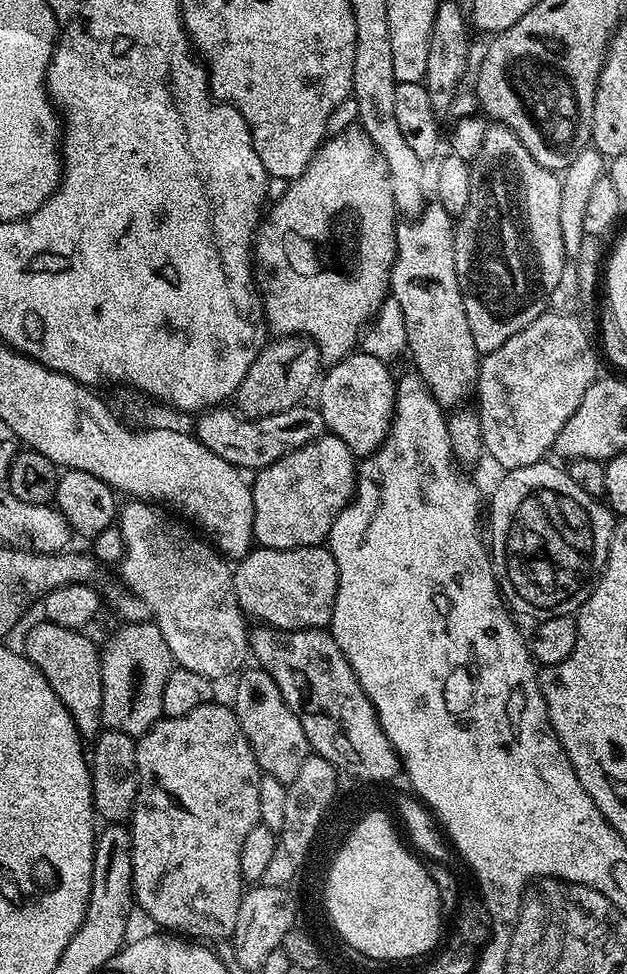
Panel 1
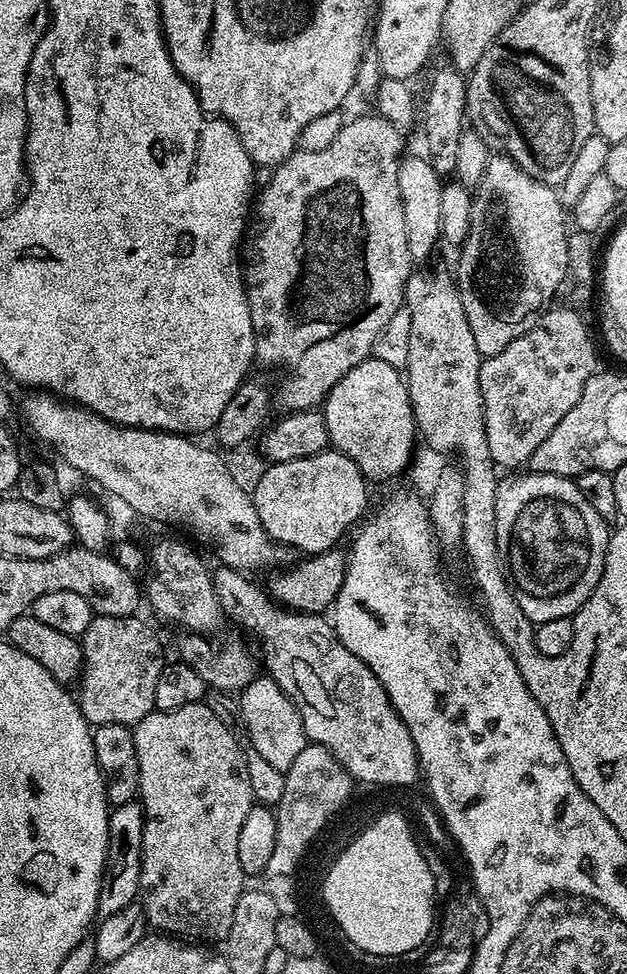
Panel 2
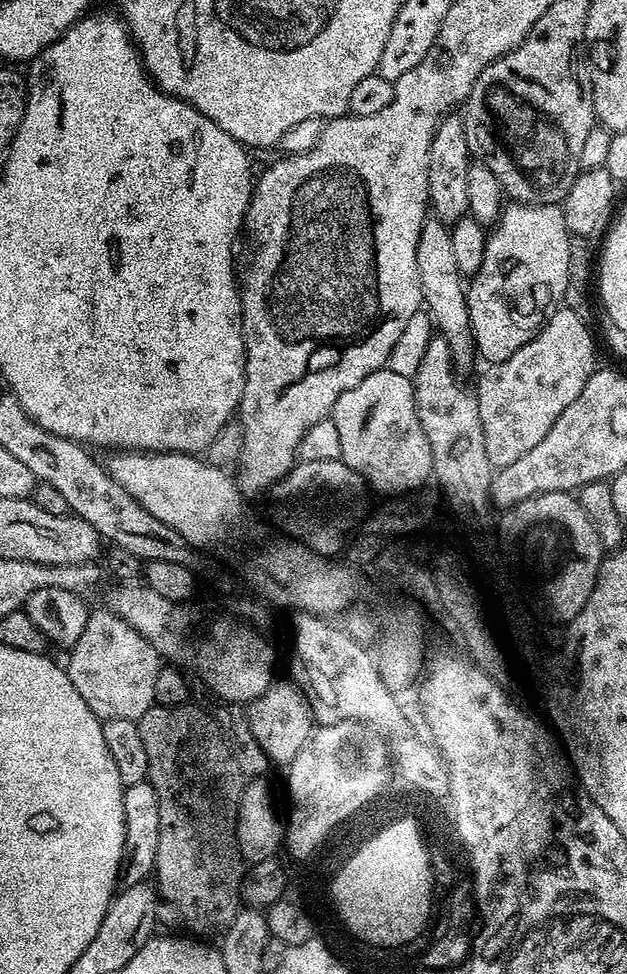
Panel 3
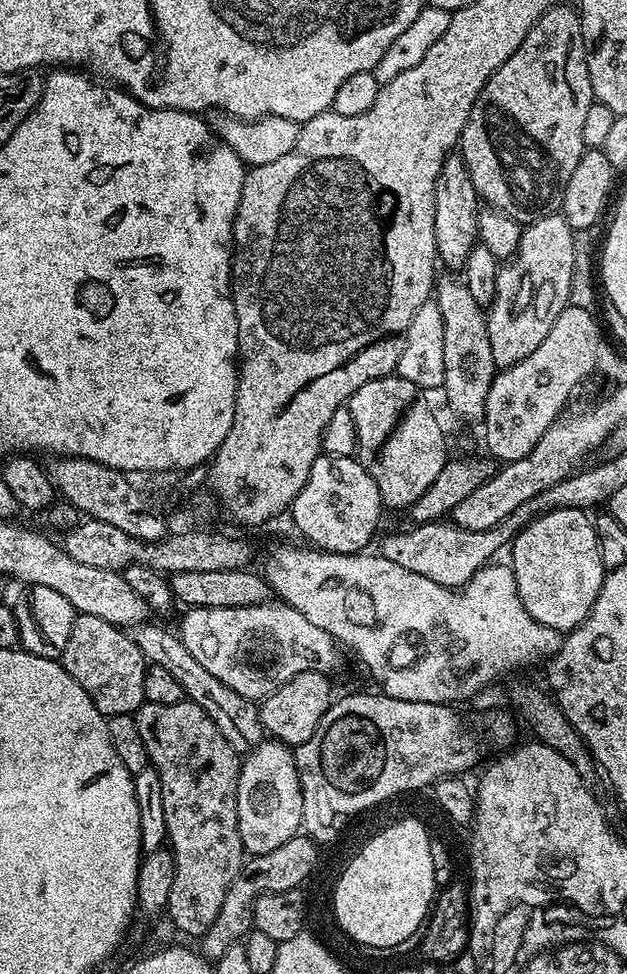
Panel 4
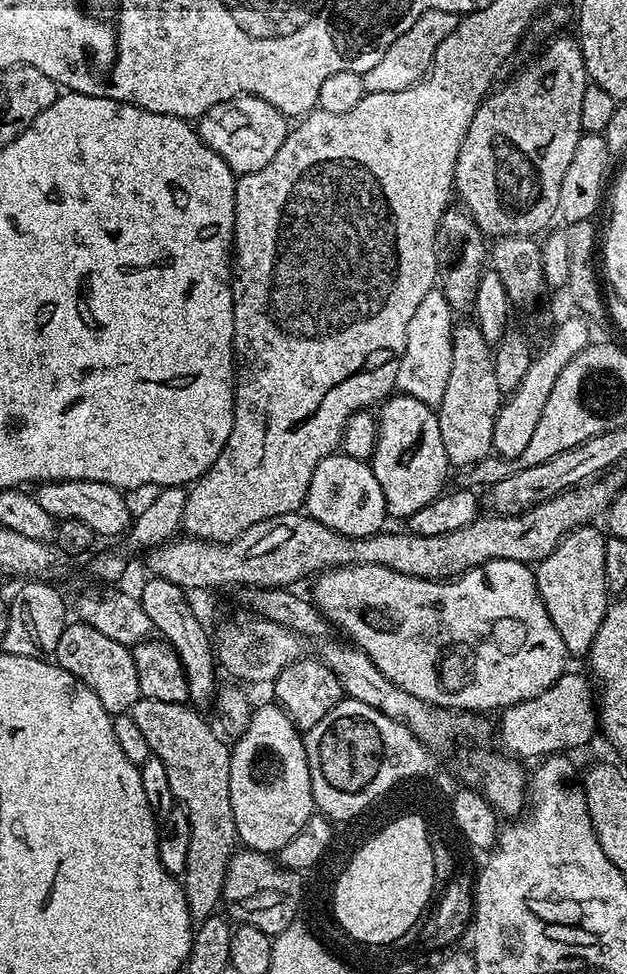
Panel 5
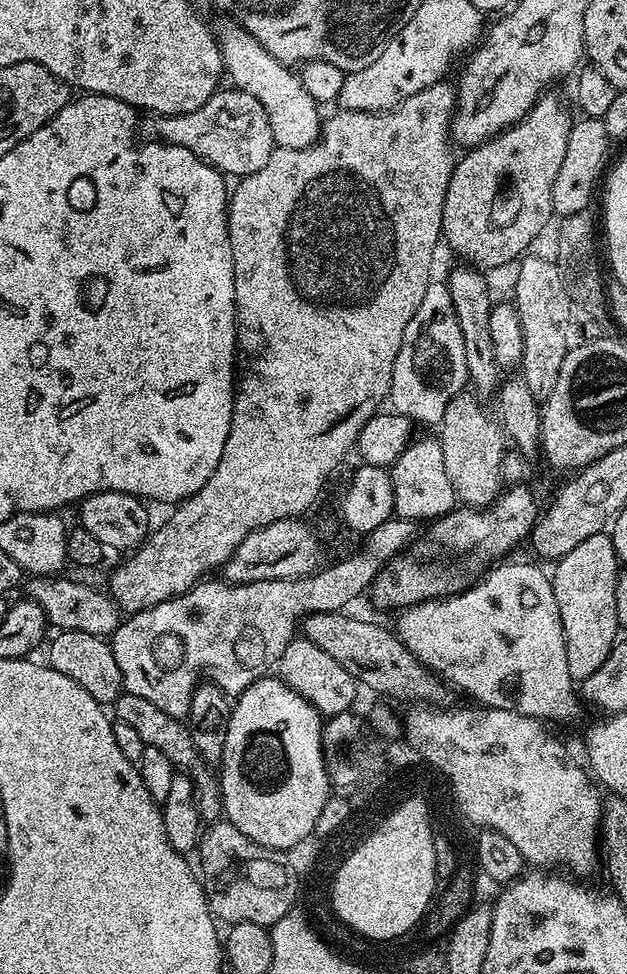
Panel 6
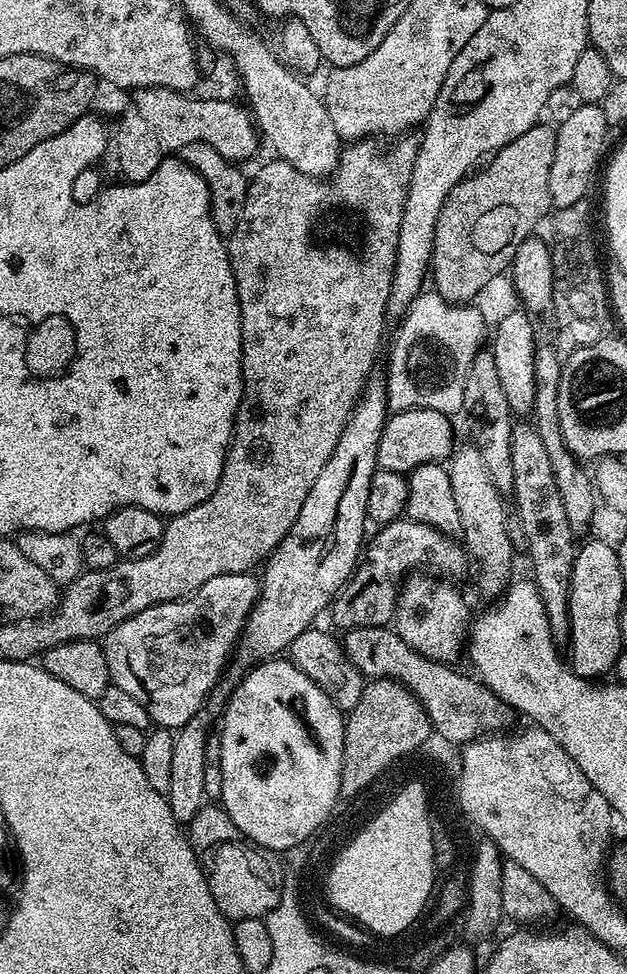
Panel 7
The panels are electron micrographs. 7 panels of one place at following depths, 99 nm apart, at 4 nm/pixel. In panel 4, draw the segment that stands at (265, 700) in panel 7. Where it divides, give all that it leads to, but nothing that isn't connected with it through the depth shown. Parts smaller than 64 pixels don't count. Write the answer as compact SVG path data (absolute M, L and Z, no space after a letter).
M265 738L243 757L238 778L238 834L248 856L270 854L301 831L302 786L296 758L289 745Z

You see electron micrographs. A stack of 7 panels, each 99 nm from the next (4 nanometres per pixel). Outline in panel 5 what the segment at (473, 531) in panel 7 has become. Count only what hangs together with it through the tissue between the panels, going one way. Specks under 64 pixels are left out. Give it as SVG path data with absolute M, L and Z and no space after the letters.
M475 322L457 323L452 330L452 349L454 362L450 366L450 382L446 382L446 394L442 394L442 402L436 408L438 430L442 430L442 446L446 446L446 454L453 465L467 466L477 464L493 455L494 422L496 411L502 403L502 393L498 386L498 377L494 375L494 348L486 342L482 330L478 330Z

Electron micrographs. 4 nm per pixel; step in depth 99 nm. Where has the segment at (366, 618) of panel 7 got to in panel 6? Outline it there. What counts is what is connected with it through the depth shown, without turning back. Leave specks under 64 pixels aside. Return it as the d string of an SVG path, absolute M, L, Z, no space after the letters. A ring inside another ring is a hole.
M528 482L505 487L487 508L457 506L440 519L431 521L428 533L407 550L395 556L374 581L374 593L380 604L403 610L412 604L455 596L481 579L483 573L503 561L511 548L527 541L540 519L542 503ZM451 556L464 556L464 564L450 564Z

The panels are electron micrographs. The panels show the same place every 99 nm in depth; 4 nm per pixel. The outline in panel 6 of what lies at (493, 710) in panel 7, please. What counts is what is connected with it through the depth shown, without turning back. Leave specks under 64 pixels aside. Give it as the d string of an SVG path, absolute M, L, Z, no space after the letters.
M347 611L323 612L310 614L302 621L303 639L322 646L334 662L346 666L354 673L357 681L372 692L381 692L384 696L394 696L404 702L419 702L433 706L449 703L449 685L445 684L435 672L430 671L408 647L400 641L399 635L391 627L383 628L380 624L371 624L368 620L359 620L356 616L347 616Z

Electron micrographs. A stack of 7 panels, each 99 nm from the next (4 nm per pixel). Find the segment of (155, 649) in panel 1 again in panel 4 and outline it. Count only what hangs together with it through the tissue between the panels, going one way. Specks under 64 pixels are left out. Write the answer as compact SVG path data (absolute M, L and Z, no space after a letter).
M94 614L77 615L74 630L70 630L70 639L66 641L62 663L70 678L90 694L90 702L98 706L105 718L118 714L131 716L145 703L144 683L149 665L142 650L138 650L131 635L119 624L94 618Z

